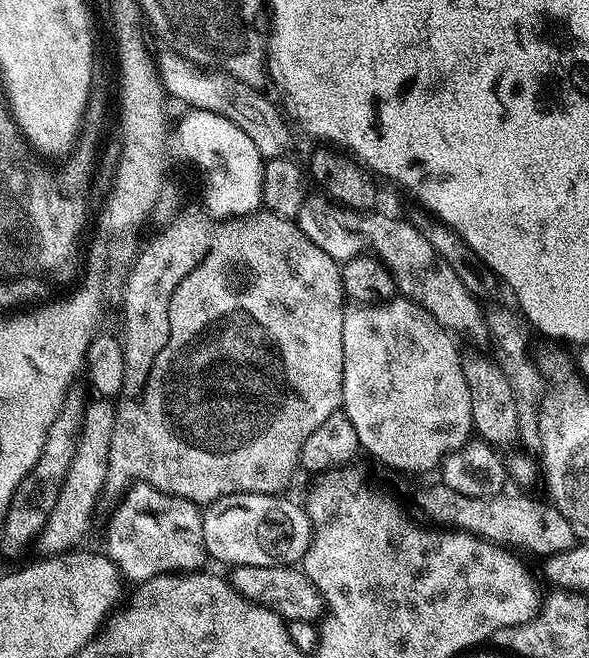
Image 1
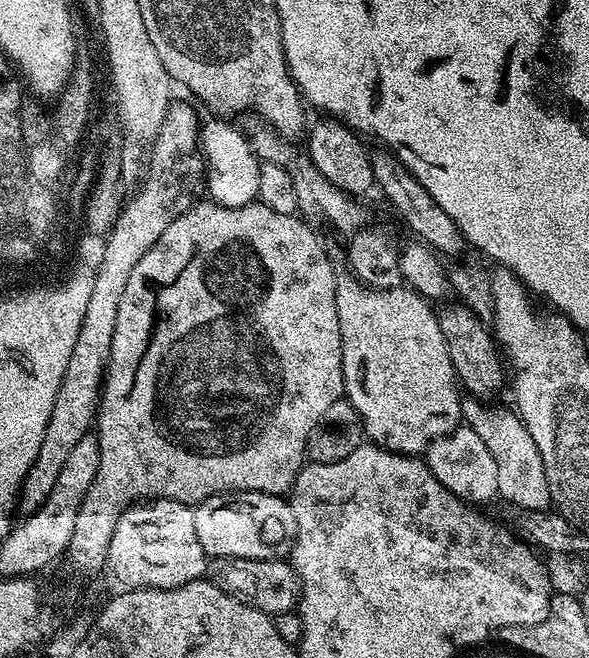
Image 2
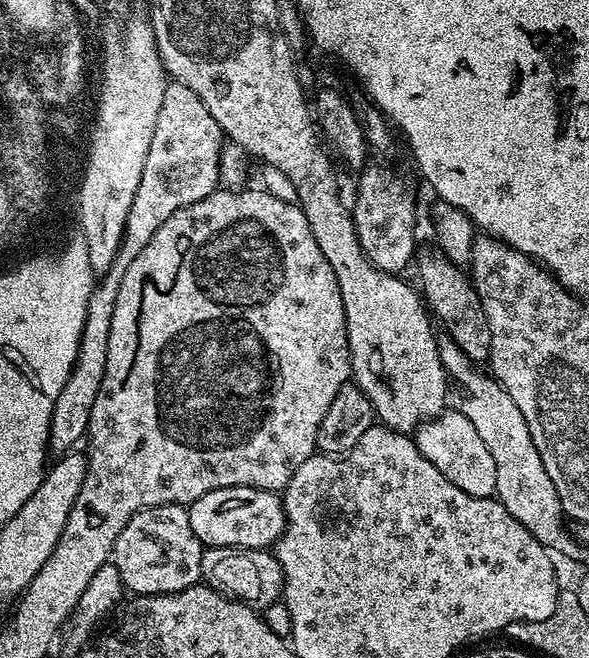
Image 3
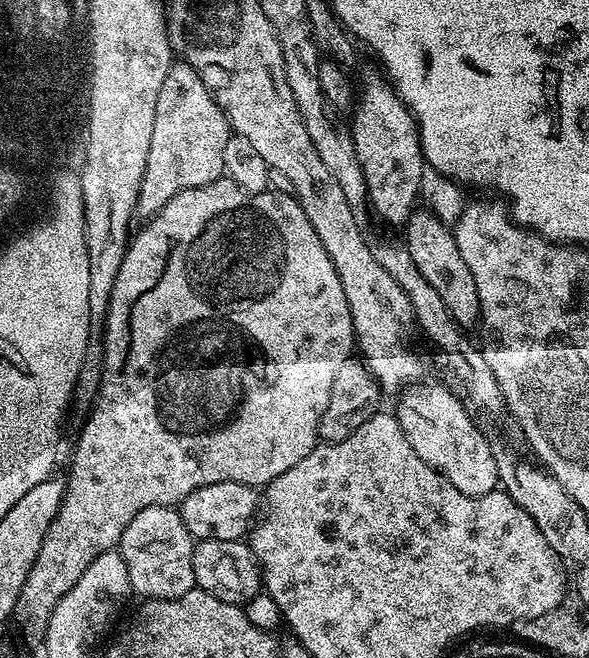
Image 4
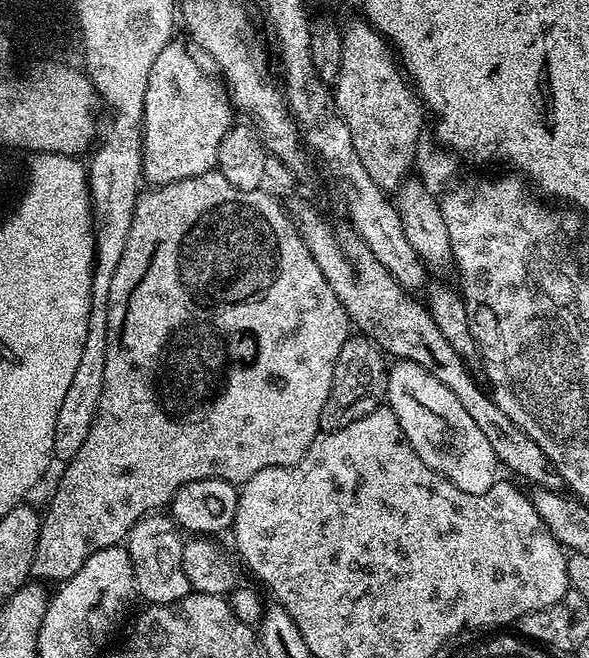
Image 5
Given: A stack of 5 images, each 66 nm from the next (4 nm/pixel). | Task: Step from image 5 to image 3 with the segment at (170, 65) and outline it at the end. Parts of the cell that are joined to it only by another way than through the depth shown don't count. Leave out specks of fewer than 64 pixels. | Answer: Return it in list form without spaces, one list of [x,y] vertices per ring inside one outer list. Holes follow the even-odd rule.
[[[169,83],[162,94],[162,110],[158,110],[154,122],[154,138],[150,138],[150,154],[146,154],[142,182],[138,182],[138,191],[134,193],[134,202],[126,218],[124,241],[114,258],[114,266],[95,281],[86,306],[86,322],[82,326],[76,364],[70,370],[70,378],[66,378],[66,386],[62,386],[62,394],[58,394],[58,402],[54,402],[54,414],[50,414],[49,453],[71,453],[77,447],[75,444],[87,437],[90,410],[94,410],[94,398],[98,398],[106,374],[106,346],[110,346],[110,318],[114,316],[118,286],[122,286],[130,262],[142,254],[146,242],[154,238],[170,214],[217,191],[221,183],[220,140],[222,133],[218,122],[210,118],[210,110],[206,110],[202,98],[198,98],[190,86]]]

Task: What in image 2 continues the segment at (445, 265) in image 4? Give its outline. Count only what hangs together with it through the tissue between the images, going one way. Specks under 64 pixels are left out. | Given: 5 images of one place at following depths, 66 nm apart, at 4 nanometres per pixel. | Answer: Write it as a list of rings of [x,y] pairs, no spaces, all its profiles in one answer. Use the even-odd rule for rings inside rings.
[[[463,302],[448,304],[438,312],[438,326],[442,326],[442,338],[450,350],[456,379],[463,386],[469,397],[481,402],[495,401],[500,387],[506,384],[506,364],[496,343],[493,329],[478,317]]]

